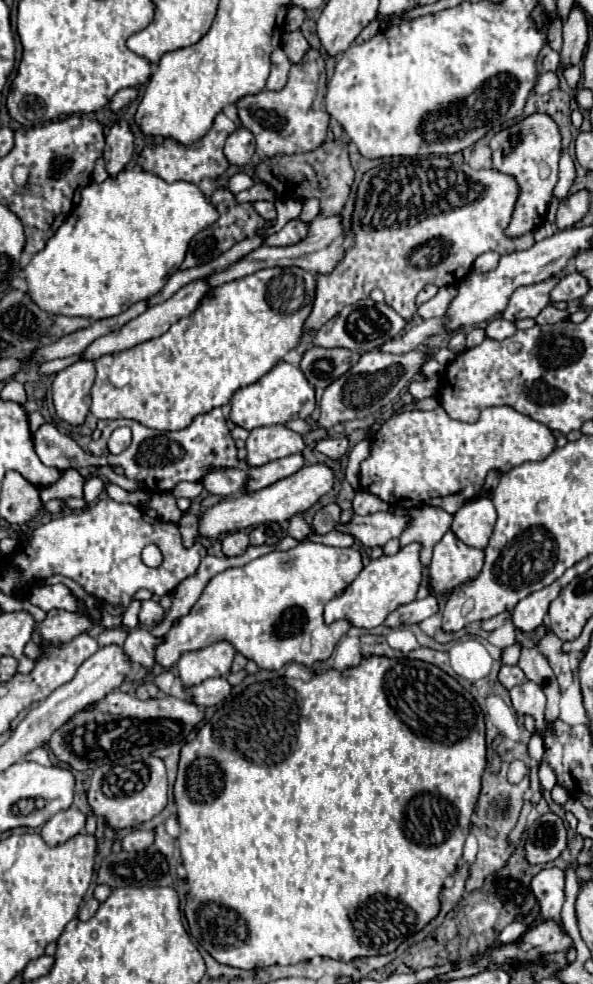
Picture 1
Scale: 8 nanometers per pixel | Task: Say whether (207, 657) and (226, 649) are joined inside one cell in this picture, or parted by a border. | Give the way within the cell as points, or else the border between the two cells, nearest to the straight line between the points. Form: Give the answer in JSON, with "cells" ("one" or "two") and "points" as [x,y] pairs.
{"cells":"one","points":[[216,653]]}

